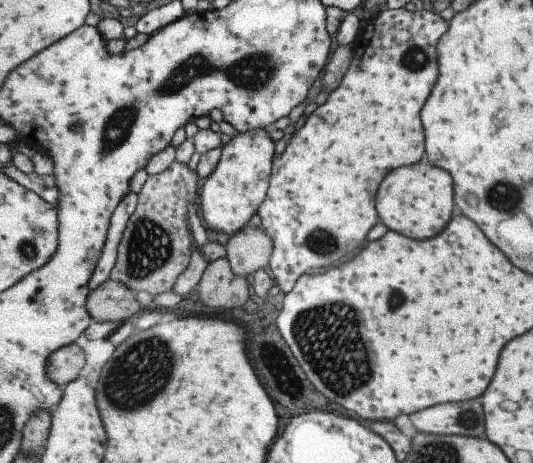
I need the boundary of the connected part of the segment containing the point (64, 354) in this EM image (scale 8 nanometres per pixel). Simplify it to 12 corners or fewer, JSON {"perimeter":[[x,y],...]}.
{"perimeter":[[73,343],[50,353],[44,370],[55,385],[76,379],[84,363]]}

